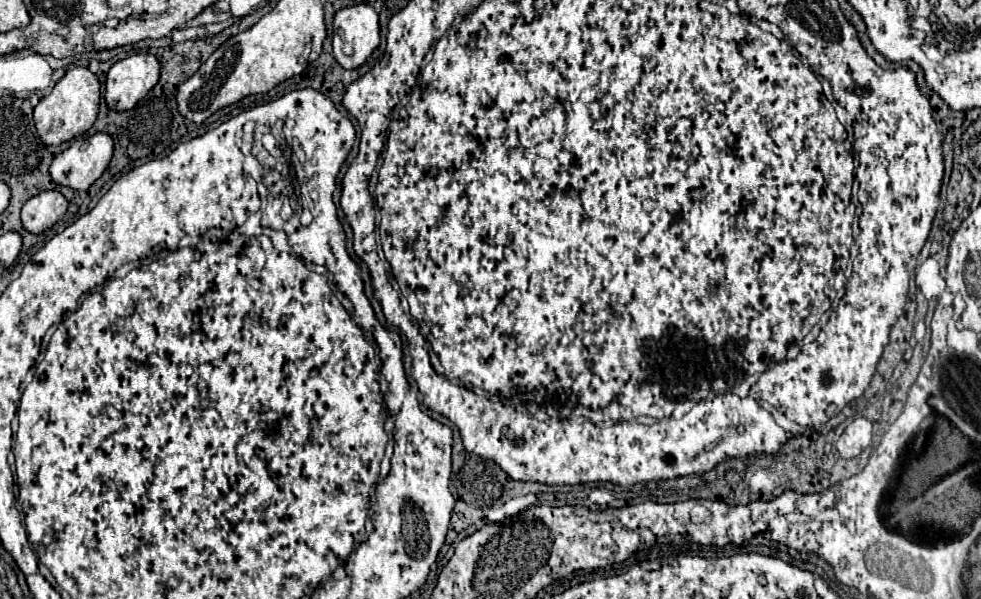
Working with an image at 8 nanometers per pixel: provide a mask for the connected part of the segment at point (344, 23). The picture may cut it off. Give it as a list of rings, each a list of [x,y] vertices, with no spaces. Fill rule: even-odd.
[[[355,3],[343,7],[333,19],[333,53],[343,69],[361,67],[373,49],[379,47],[379,17],[369,3]],[[341,41],[353,43],[353,57],[345,57]]]

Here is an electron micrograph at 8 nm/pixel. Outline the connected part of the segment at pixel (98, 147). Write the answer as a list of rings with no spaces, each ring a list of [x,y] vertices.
[[[107,133],[79,137],[53,159],[51,177],[59,185],[85,191],[103,175],[111,157],[113,139]]]

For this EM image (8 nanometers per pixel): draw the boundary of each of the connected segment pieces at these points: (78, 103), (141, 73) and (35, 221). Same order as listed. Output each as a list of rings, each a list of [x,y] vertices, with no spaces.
[[[73,67],[69,69],[63,79],[53,87],[53,91],[39,101],[35,107],[35,127],[43,143],[59,145],[63,141],[71,141],[73,137],[85,133],[97,119],[99,113],[99,99],[101,99],[101,83],[95,73],[87,67]]]
[[[137,53],[117,61],[105,81],[105,103],[109,109],[133,109],[159,81],[159,69],[161,65],[153,53]]]
[[[43,191],[23,205],[21,209],[23,227],[29,233],[43,233],[65,215],[67,207],[69,201],[59,191]]]

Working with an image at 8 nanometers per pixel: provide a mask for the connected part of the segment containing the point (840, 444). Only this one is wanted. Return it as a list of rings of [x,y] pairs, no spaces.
[[[857,417],[849,423],[843,435],[837,441],[837,451],[841,457],[857,457],[871,443],[871,421],[865,417]]]

